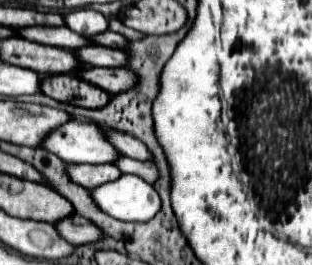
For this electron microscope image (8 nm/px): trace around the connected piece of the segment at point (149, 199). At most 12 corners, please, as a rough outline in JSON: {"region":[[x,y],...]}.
{"region":[[137,175],[91,191],[119,221],[149,221],[161,209],[151,183]]}

